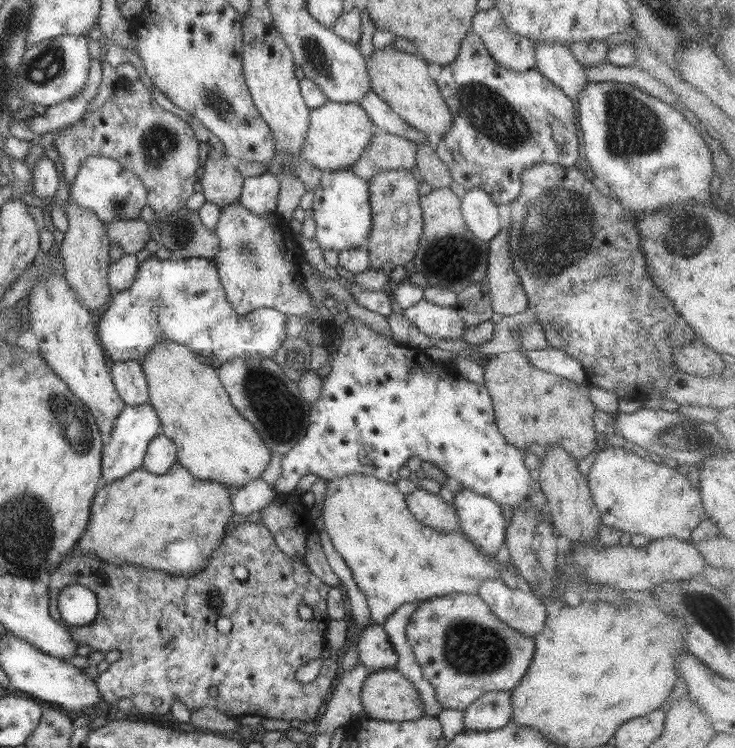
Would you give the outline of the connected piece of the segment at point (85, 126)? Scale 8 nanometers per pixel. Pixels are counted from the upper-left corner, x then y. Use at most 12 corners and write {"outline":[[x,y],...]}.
{"outline":[[139,80],[56,134],[67,185],[119,162],[165,221],[201,169],[189,124]]}

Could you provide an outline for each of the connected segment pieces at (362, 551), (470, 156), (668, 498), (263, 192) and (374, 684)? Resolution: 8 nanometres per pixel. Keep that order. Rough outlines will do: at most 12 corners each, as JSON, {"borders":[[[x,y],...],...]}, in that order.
{"borders":[[[325,483],[324,532],[373,625],[500,579],[461,532],[421,525],[391,483]],[[471,31],[436,88],[432,142],[493,204],[523,170],[573,167],[574,102],[535,68],[493,61]],[[616,442],[586,475],[600,523],[648,541],[706,520],[698,488]],[[245,177],[237,202],[257,217],[275,214],[278,177]],[[394,668],[361,684],[363,713],[403,722],[421,718],[423,701]]]}

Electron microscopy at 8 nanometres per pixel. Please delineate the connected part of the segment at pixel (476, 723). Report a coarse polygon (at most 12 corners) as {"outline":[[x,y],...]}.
{"outline":[[511,690],[482,694],[463,711],[464,730],[512,720]]}

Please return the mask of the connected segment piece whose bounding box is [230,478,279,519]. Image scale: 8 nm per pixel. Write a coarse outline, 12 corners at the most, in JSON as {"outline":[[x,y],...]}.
{"outline":[[262,479],[230,496],[241,519],[260,513],[278,496]]}

